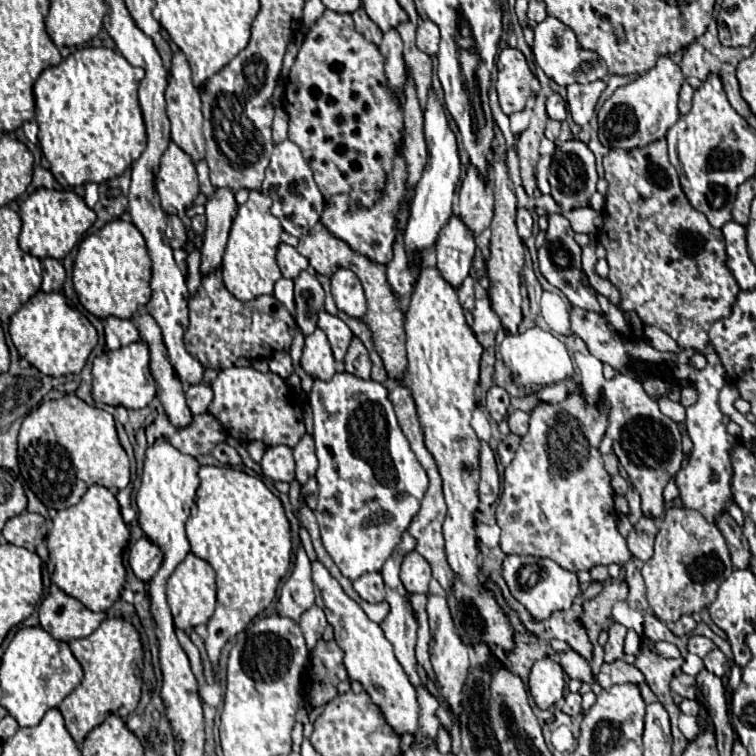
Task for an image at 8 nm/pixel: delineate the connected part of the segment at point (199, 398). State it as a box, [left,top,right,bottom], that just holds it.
[186,383,212,415]

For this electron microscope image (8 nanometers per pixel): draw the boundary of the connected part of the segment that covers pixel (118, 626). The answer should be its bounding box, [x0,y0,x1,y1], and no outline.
[58,619,142,745]

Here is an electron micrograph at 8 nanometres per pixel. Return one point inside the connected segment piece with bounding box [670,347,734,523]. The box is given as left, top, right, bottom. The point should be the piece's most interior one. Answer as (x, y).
(704, 483)

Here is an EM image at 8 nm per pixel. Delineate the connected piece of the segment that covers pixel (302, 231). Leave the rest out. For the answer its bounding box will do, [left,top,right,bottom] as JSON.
[262,139,324,237]

